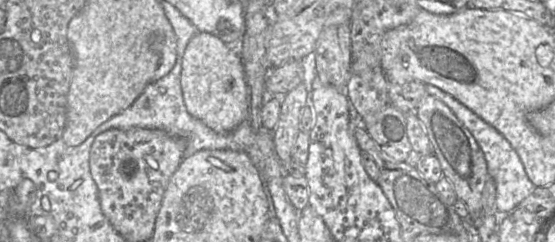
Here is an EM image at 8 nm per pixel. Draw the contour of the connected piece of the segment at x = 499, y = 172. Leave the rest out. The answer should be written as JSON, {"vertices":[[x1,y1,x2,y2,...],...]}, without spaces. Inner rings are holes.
{"vertices":[[425,84,425,89,429,95,438,98,447,105,473,135,484,154,488,174,495,183,497,213,509,214,536,188,528,178,517,152,503,135,453,96,430,84]]}

